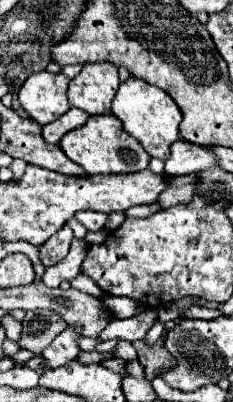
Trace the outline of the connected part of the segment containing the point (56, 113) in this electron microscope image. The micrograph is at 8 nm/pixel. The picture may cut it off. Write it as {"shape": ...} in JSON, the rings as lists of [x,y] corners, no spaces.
{"shape":[[[46,70],[32,74],[18,92],[22,108],[38,124],[54,122],[72,108],[66,98],[68,82],[70,78],[64,74],[52,74]]]}

